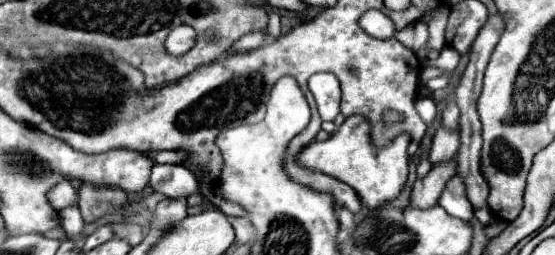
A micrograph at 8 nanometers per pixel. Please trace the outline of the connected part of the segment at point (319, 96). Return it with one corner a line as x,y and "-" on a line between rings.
318,73
310,77
308,86
316,99
322,121
334,121
340,113
342,93
339,80
332,73

